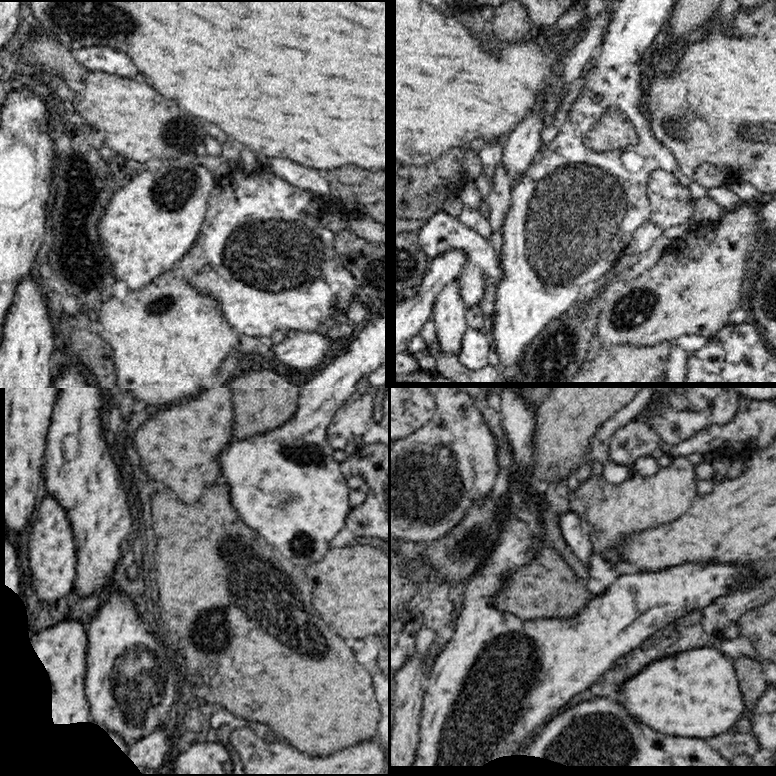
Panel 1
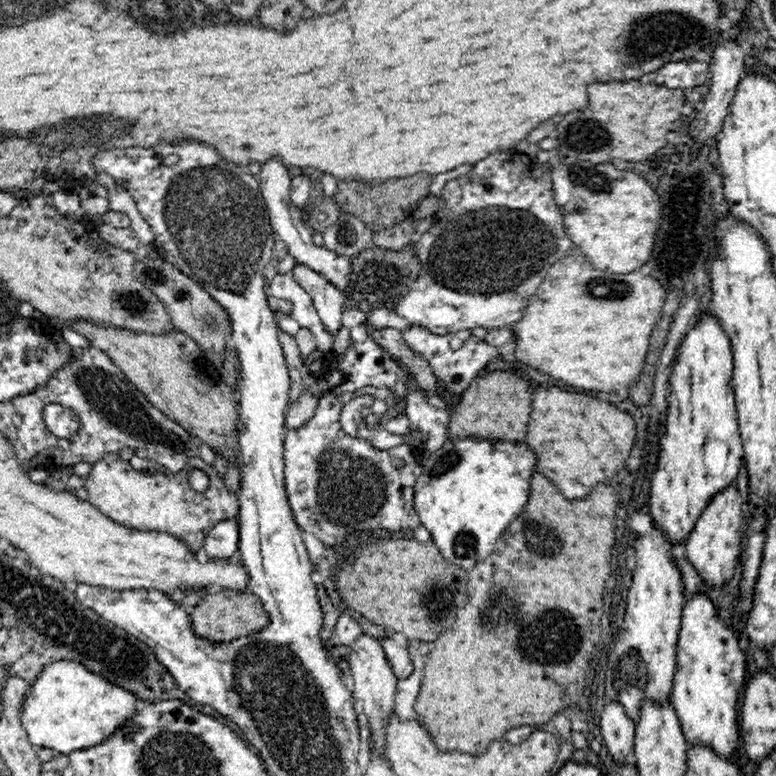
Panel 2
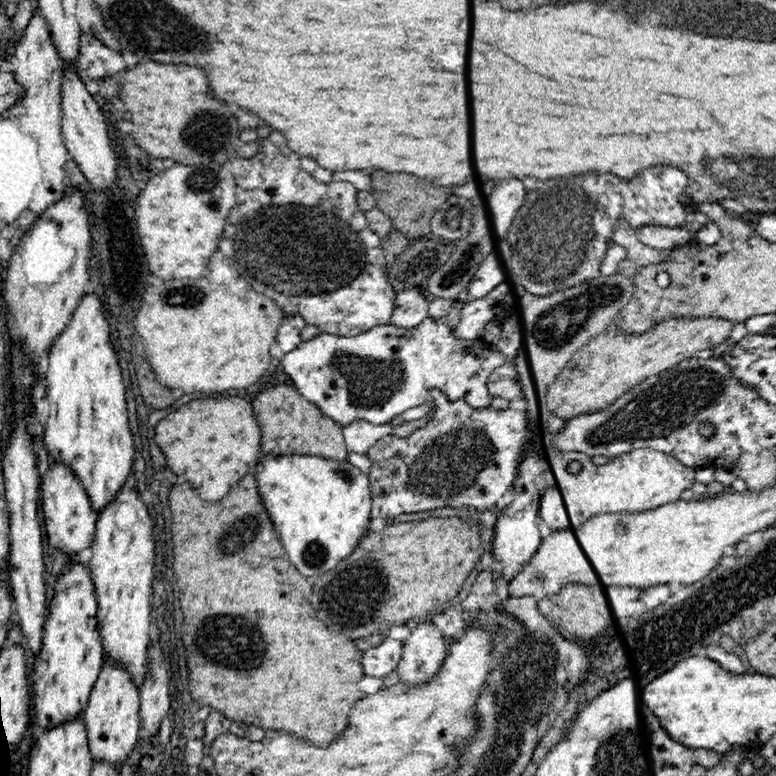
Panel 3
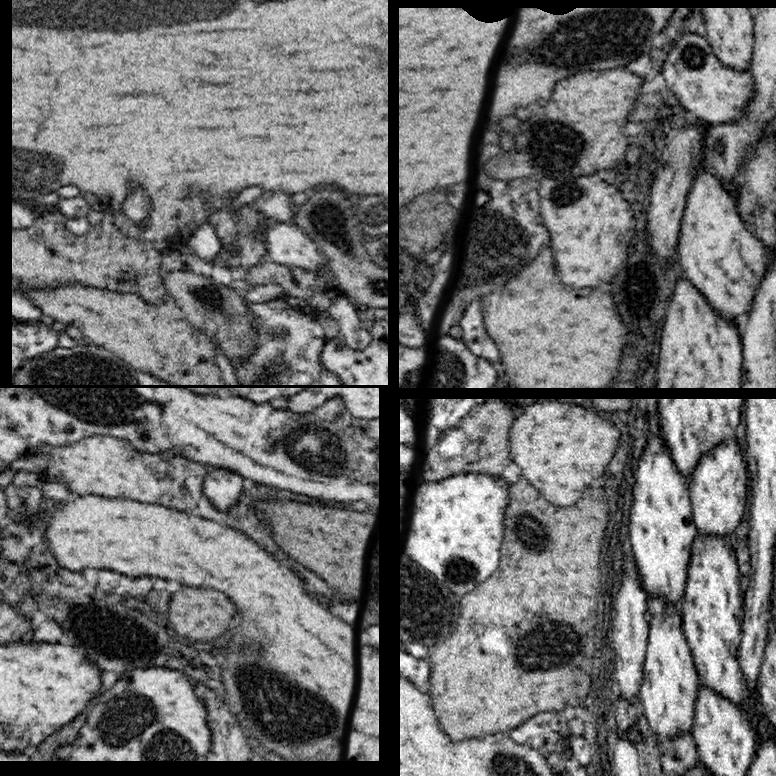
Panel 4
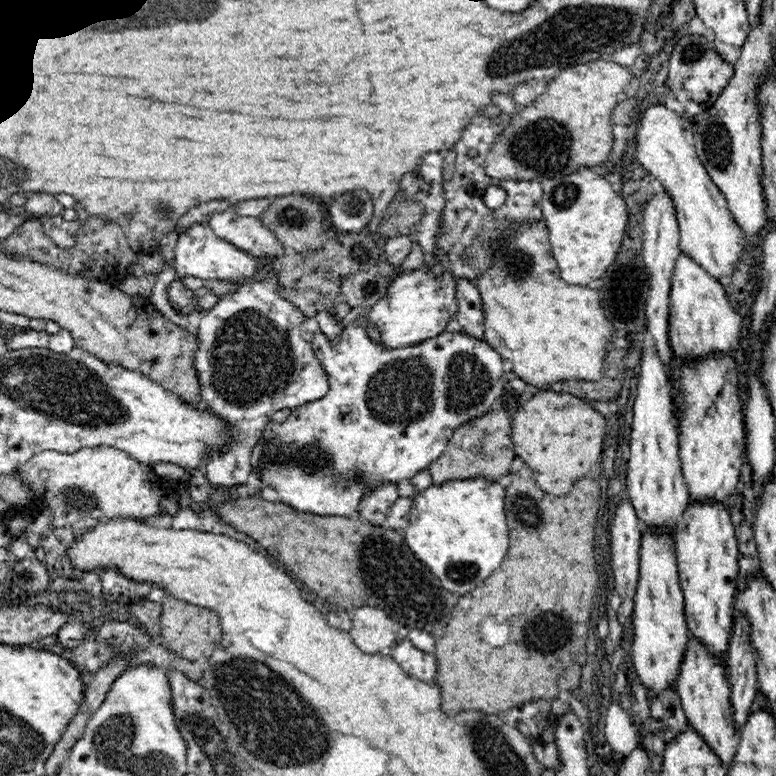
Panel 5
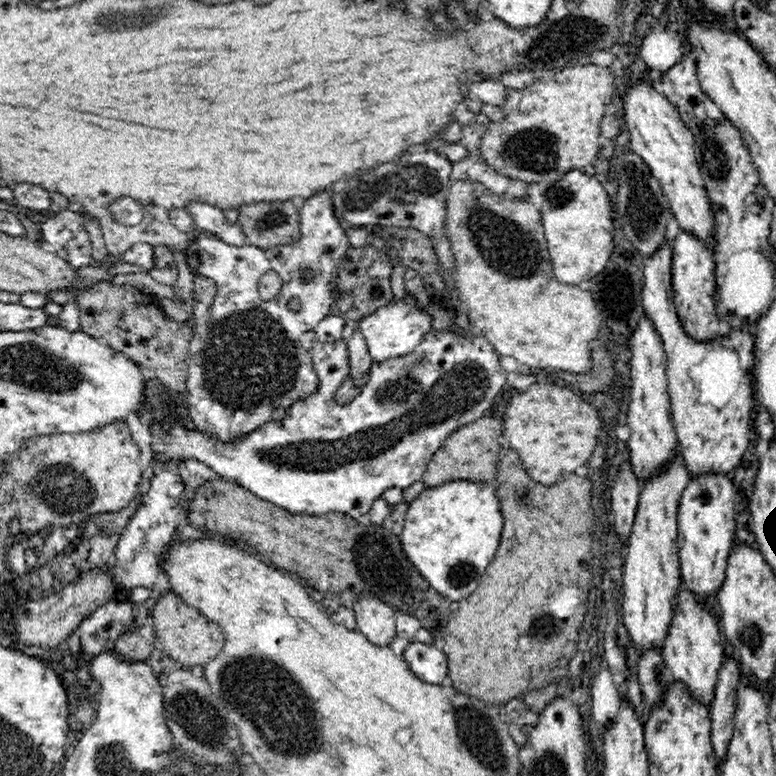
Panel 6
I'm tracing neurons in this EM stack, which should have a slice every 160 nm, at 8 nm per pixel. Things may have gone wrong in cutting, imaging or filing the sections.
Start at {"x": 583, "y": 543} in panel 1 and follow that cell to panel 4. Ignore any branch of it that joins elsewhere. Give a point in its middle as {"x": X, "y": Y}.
{"x": 221, "y": 488}

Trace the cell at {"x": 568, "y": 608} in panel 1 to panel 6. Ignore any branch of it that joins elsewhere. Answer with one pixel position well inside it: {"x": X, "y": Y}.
{"x": 185, "y": 634}

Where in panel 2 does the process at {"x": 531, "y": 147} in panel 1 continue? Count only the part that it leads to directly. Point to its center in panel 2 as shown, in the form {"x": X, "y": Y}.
{"x": 285, "y": 220}

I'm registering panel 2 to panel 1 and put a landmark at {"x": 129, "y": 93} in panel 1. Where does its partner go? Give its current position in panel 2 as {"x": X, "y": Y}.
{"x": 652, "y": 100}

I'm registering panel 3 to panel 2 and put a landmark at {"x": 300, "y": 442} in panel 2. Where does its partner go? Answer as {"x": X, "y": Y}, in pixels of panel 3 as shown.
{"x": 488, "y": 426}

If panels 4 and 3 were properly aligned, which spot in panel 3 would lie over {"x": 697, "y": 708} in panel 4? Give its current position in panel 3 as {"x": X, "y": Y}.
{"x": 90, "y": 704}

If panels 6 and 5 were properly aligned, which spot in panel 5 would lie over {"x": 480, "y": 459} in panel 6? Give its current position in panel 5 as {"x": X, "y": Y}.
{"x": 481, "y": 466}

